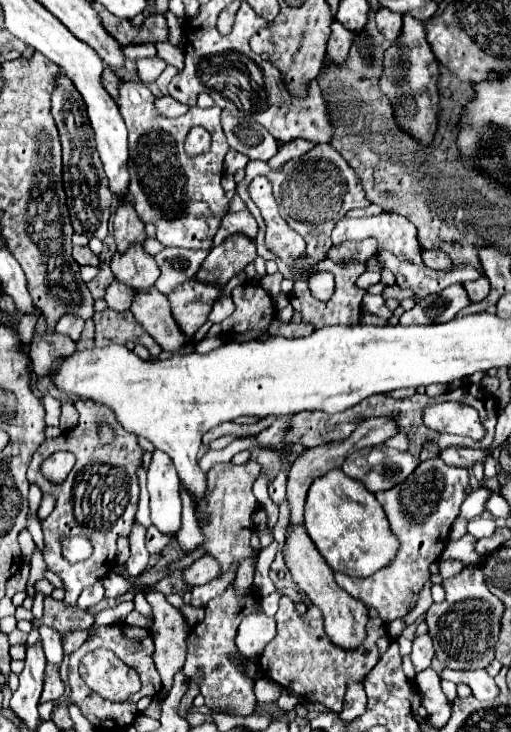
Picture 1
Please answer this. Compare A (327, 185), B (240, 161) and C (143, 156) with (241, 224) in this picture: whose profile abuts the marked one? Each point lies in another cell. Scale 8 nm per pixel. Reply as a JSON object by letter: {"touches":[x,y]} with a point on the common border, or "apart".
{"A":{"touches":[250,213]},"B":"apart","C":{"touches":[220,222]}}

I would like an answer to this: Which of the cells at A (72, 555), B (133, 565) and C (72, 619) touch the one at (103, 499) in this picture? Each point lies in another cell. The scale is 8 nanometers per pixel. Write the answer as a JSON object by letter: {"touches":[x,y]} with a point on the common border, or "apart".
{"A":{"touches":[75,534]},"B":{"touches":[131,528]},"C":{"touches":[69,604]}}

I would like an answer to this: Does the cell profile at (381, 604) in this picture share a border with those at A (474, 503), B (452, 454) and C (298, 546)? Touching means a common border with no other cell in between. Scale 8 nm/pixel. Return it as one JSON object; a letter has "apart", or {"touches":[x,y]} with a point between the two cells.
{"A":{"touches":[461,505]},"B":{"touches":[452,465]},"C":{"touches":[346,591]}}

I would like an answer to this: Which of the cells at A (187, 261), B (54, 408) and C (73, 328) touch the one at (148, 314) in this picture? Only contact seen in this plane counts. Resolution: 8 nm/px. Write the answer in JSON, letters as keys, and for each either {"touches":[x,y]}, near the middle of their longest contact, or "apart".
{"A":{"touches":[160,291]},"B":"apart","C":"apart"}

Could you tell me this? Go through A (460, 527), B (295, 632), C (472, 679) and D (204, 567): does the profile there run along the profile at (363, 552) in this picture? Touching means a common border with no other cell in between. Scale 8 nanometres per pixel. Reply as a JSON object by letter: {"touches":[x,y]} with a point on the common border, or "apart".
{"A":"apart","B":"apart","C":"apart","D":"apart"}

